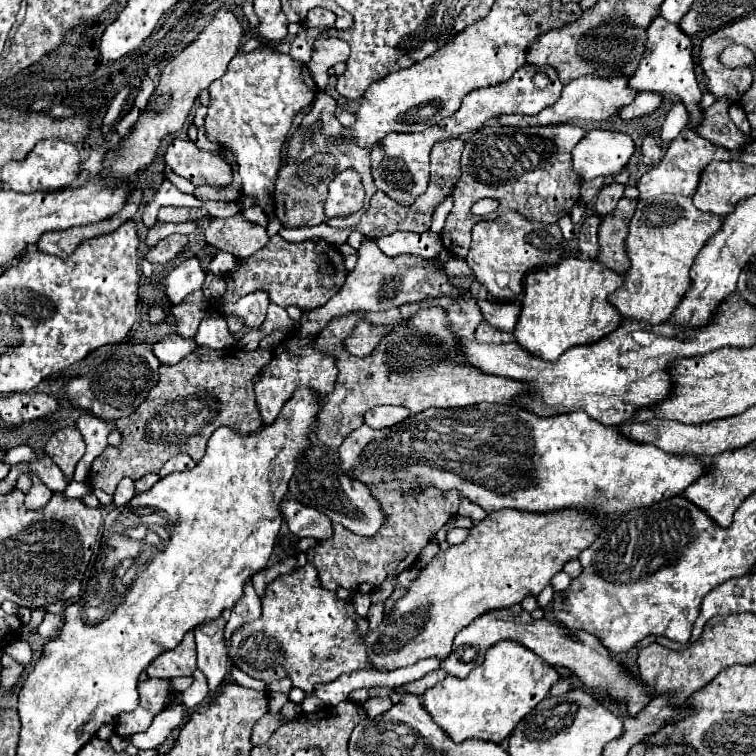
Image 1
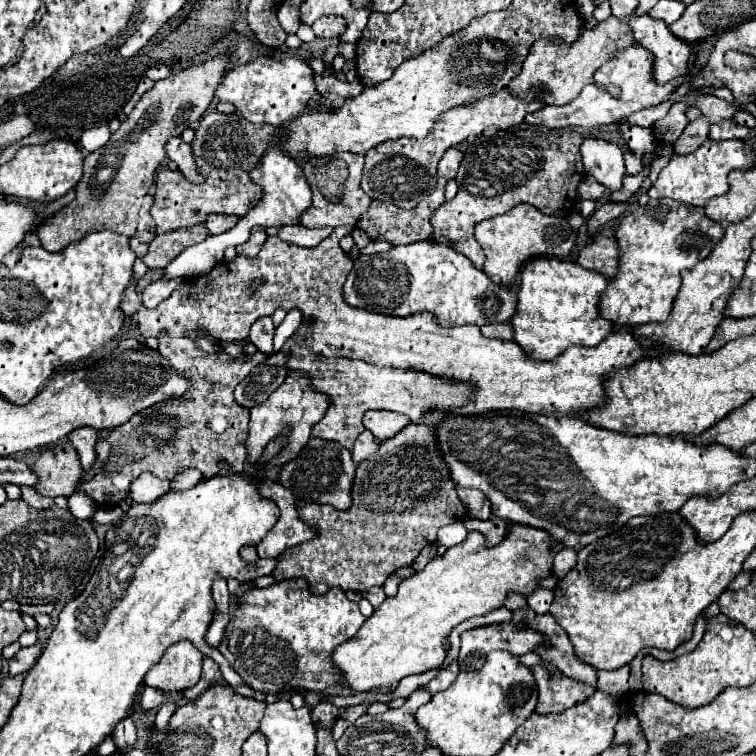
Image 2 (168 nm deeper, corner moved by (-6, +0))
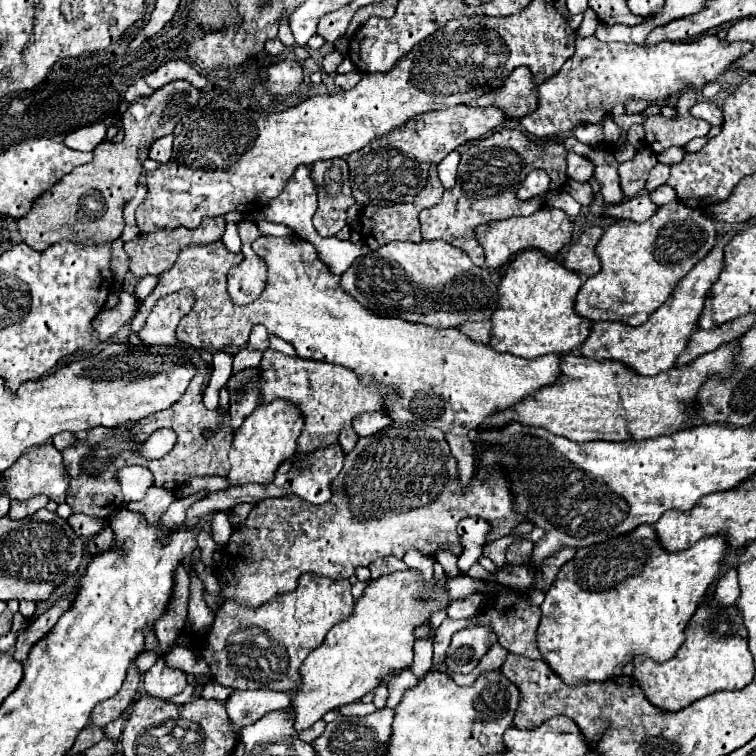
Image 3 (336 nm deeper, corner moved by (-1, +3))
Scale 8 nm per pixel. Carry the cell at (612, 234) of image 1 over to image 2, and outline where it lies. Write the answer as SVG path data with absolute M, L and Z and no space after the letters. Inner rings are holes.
M611 227L601 229L599 235L595 237L595 241L581 249L577 263L585 269L595 269L595 271L607 275L609 279L613 275L617 275L619 247L617 247L613 229Z

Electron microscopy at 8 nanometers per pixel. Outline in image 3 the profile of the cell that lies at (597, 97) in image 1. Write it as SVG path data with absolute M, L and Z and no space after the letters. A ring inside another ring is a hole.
M706 34L702 36L702 40L696 40L696 42L660 42L656 46L642 46L642 44L624 44L624 42L600 42L596 36L588 36L588 38L578 38L576 36L576 52L574 56L560 68L558 74L554 74L552 78L545 80L538 88L539 106L530 114L530 116L524 116L522 118L522 126L528 128L528 132L536 138L544 138L544 136L552 136L564 130L572 130L576 124L582 124L582 122L592 122L592 124L598 124L602 118L610 116L612 112L612 106L616 104L624 104L626 100L630 98L636 98L636 100L666 100L666 98L674 98L678 96L678 92L682 92L684 88L688 86L704 86L708 82L714 82L718 80L740 56L748 54L748 50L752 50L752 44L748 42L726 42L726 40L720 40L718 36L714 34Z

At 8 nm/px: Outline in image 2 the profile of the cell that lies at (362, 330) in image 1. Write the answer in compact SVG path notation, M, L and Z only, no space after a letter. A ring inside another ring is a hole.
M337 227L327 239L323 239L317 247L303 249L297 245L291 245L287 241L281 241L277 235L269 237L259 255L255 257L243 257L237 255L233 261L221 261L211 273L193 277L189 283L179 287L171 293L163 303L159 303L155 309L147 309L141 303L140 297L134 285L129 286L123 294L121 309L126 316L135 315L141 335L143 337L159 337L161 333L169 333L175 337L189 337L189 339L201 339L205 335L211 335L217 341L245 341L249 335L249 327L263 315L271 315L275 309L283 307L285 311L299 307L303 311L305 319L315 319L313 331L305 345L323 357L347 357L347 359L361 359L365 363L377 365L377 367L399 367L399 369L421 369L427 373L435 373L447 379L459 379L477 385L477 393L469 401L469 405L455 409L453 413L431 413L425 419L437 425L445 415L477 415L485 411L505 411L505 409L517 409L523 413L541 413L541 415L583 415L593 409L599 409L605 405L605 377L607 373L633 367L641 359L647 357L645 347L641 341L631 333L629 325L623 325L615 329L603 343L595 347L569 347L563 355L559 355L553 361L535 361L529 359L521 351L521 347L515 341L503 341L503 339L487 339L481 335L477 325L461 325L461 327L441 327L437 319L429 313L417 313L407 317L389 317L371 313L365 309L349 307L343 301L343 283L353 269L353 259L339 247L339 241L349 235L353 227Z

